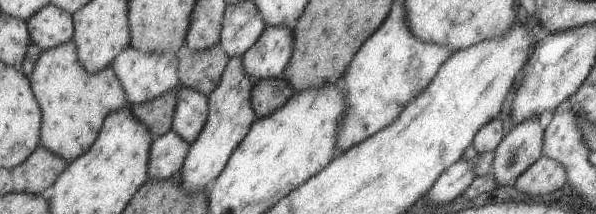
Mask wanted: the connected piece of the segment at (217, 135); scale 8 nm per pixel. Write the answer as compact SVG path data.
M231 56L219 85L208 95L208 118L199 137L190 144L187 157L180 169L184 190L205 190L225 169L231 154L243 141L256 120L251 103L252 89L256 81L245 70L241 56Z

